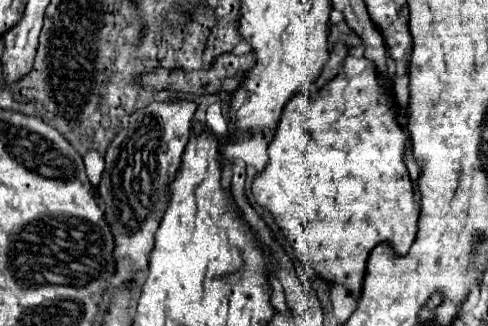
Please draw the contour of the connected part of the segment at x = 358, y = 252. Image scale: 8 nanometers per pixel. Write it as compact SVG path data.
M348 56L344 66L342 66L342 72L334 80L330 80L320 90L318 96L302 96L302 98L292 96L288 100L288 104L282 110L282 118L278 122L276 134L274 134L270 146L268 146L270 162L268 162L266 170L254 178L252 194L254 194L256 202L264 210L268 210L272 214L272 218L280 226L286 242L293 248L295 256L300 262L304 262L318 278L322 278L322 280L326 280L330 284L342 284L348 290L350 296L358 298L360 290L362 290L362 278L364 278L364 270L366 270L366 260L368 260L370 252L374 250L374 246L378 246L382 242L388 242L398 256L404 256L410 250L412 242L416 240L420 208L418 208L418 198L416 198L414 188L412 188L412 180L410 180L406 164L402 160L406 148L408 148L408 134L404 132L404 128L396 120L396 108L394 108L394 98L392 98L390 88L386 86L386 82L382 78L378 78L376 68L374 68L374 64L370 60Z

